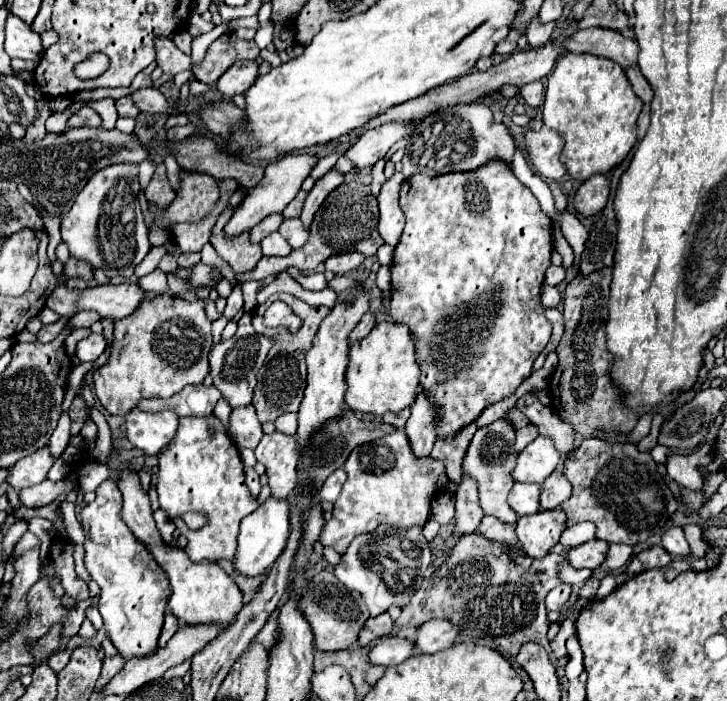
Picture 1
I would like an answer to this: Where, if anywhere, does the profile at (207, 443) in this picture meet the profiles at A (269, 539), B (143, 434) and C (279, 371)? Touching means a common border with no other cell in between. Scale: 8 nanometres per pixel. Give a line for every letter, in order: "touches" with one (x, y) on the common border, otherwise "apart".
A: touches (238, 530)
B: touches (172, 437)
C: apart

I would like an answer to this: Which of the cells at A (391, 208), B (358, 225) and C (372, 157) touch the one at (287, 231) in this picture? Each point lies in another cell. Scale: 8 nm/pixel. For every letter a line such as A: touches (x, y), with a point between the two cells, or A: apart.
A: apart
B: touches (307, 240)
C: apart

